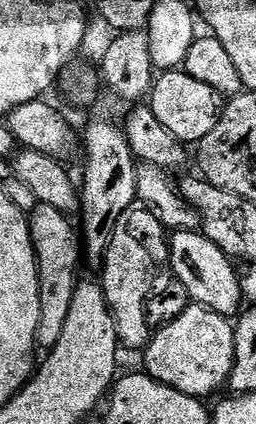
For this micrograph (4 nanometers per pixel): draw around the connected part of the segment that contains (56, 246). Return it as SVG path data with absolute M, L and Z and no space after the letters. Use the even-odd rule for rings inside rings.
M40 204L35 205L33 211L28 214L30 238L38 260L40 287L40 323L36 345L42 351L49 351L56 339L60 339L60 331L64 327L64 319L68 315L68 307L74 294L74 260L80 257L80 237L75 226L74 229L70 226L70 219L67 214L56 211L56 207Z

